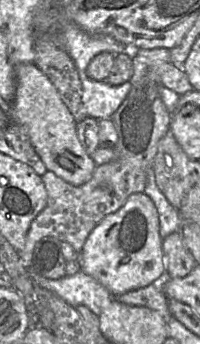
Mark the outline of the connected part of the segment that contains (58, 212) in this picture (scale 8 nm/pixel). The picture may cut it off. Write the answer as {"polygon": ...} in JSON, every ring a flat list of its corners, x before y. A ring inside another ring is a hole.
{"polygon":[[168,48,134,51,133,74,129,80,131,89,112,116,118,134,115,156,110,162,96,166,89,181,74,186,50,170,42,175,47,204,31,222,25,246,18,252,24,263,29,263,36,243,46,236,67,242,80,253,91,231,106,215,117,211,131,194,144,192,158,143,170,130,171,113,161,99,160,87,163,86,158,80,158,68,168,62,171,62]]}

